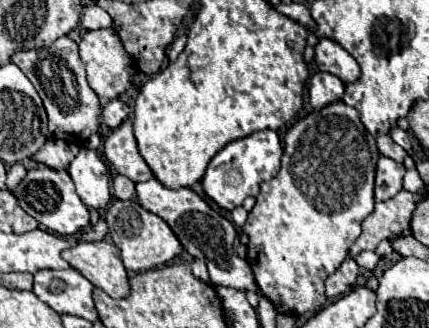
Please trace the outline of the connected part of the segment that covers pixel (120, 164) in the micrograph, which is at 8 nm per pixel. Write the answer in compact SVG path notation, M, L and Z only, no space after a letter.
M130 120L122 122L118 130L112 130L112 134L104 142L104 154L116 168L116 172L128 176L132 182L144 182L154 176L146 160L138 152Z

